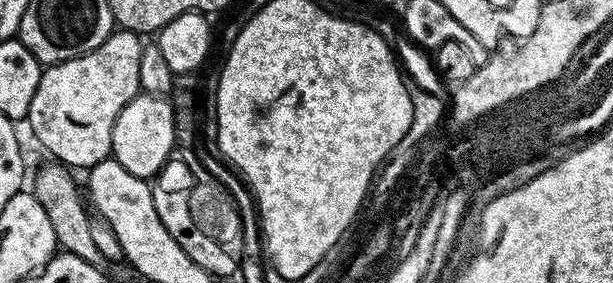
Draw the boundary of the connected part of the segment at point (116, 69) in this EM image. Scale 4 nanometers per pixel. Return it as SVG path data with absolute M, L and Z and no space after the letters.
M116 30L106 38L106 42L102 42L102 46L92 52L45 67L41 71L38 90L34 90L34 102L30 102L26 124L32 127L37 142L52 155L49 157L55 158L69 169L87 170L112 156L114 122L118 122L118 114L122 114L125 106L140 92L138 58L141 47L142 40L137 33Z

